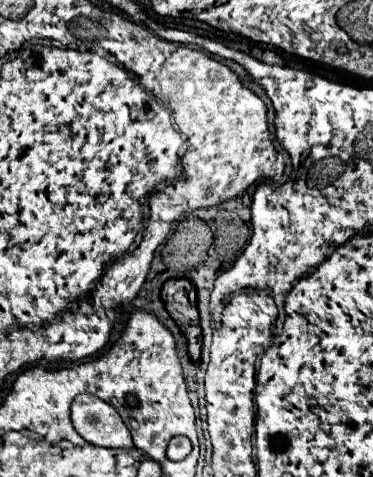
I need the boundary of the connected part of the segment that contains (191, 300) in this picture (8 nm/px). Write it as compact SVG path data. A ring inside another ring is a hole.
M170 279L164 283L162 301L166 311L176 321L184 337L188 339L188 353L192 361L200 361L202 347L202 331L198 325L198 307L196 307L196 285L186 279Z

